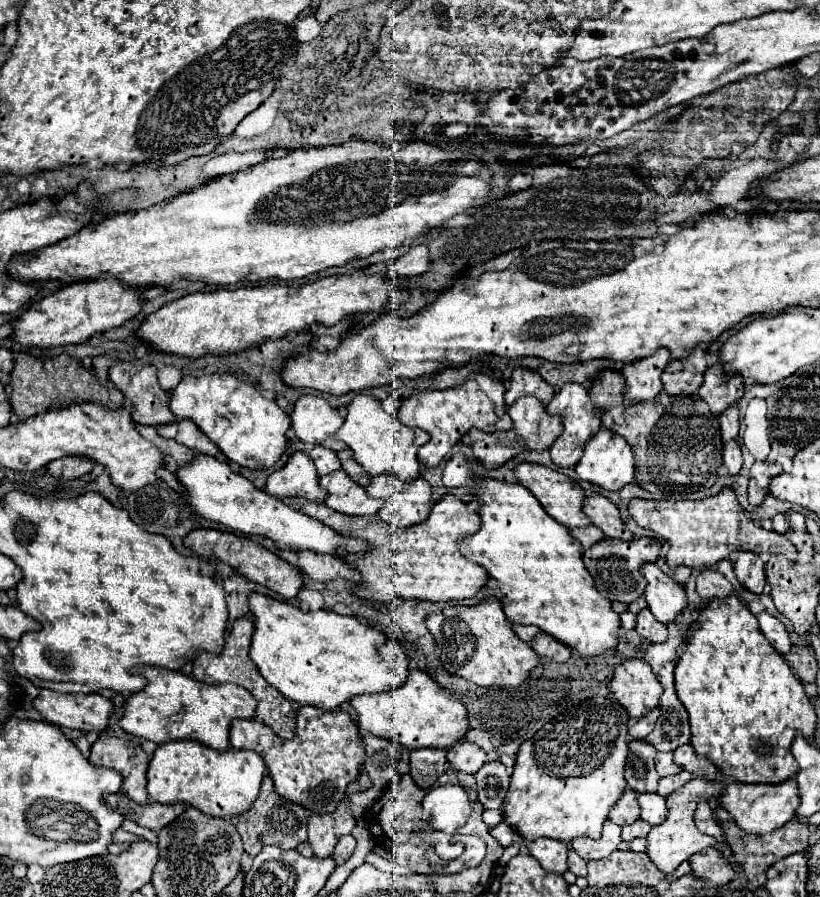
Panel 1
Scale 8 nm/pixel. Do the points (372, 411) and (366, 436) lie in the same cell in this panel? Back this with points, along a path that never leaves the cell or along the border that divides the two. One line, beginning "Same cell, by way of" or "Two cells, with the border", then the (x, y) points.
Same cell, by way of (366, 424)

